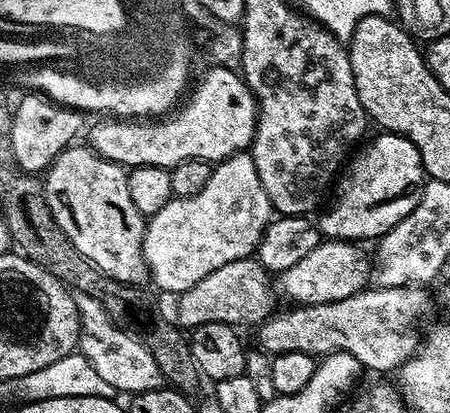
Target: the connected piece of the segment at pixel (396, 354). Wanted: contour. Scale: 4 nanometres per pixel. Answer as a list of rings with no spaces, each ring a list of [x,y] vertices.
[[[376,286],[330,304],[297,305],[286,314],[278,312],[268,321],[259,323],[259,349],[270,355],[306,352],[313,356],[345,350],[361,362],[365,371],[399,371],[401,364],[416,353],[422,341],[420,321],[432,306],[432,298],[426,291],[424,286]]]

